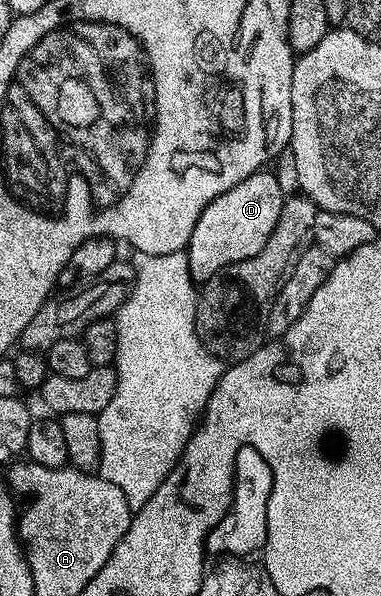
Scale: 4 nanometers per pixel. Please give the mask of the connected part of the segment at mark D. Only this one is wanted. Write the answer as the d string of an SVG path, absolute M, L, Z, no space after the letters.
M263 169L244 177L238 185L232 185L228 193L220 193L204 209L204 213L198 215L196 225L192 229L192 237L186 245L185 254L188 257L190 276L196 281L210 279L217 271L232 265L236 261L245 261L248 257L256 257L264 245L268 245L268 237L272 229L276 229L276 221L280 221L280 209L284 205L287 196L282 194L280 181L276 181L273 170Z

